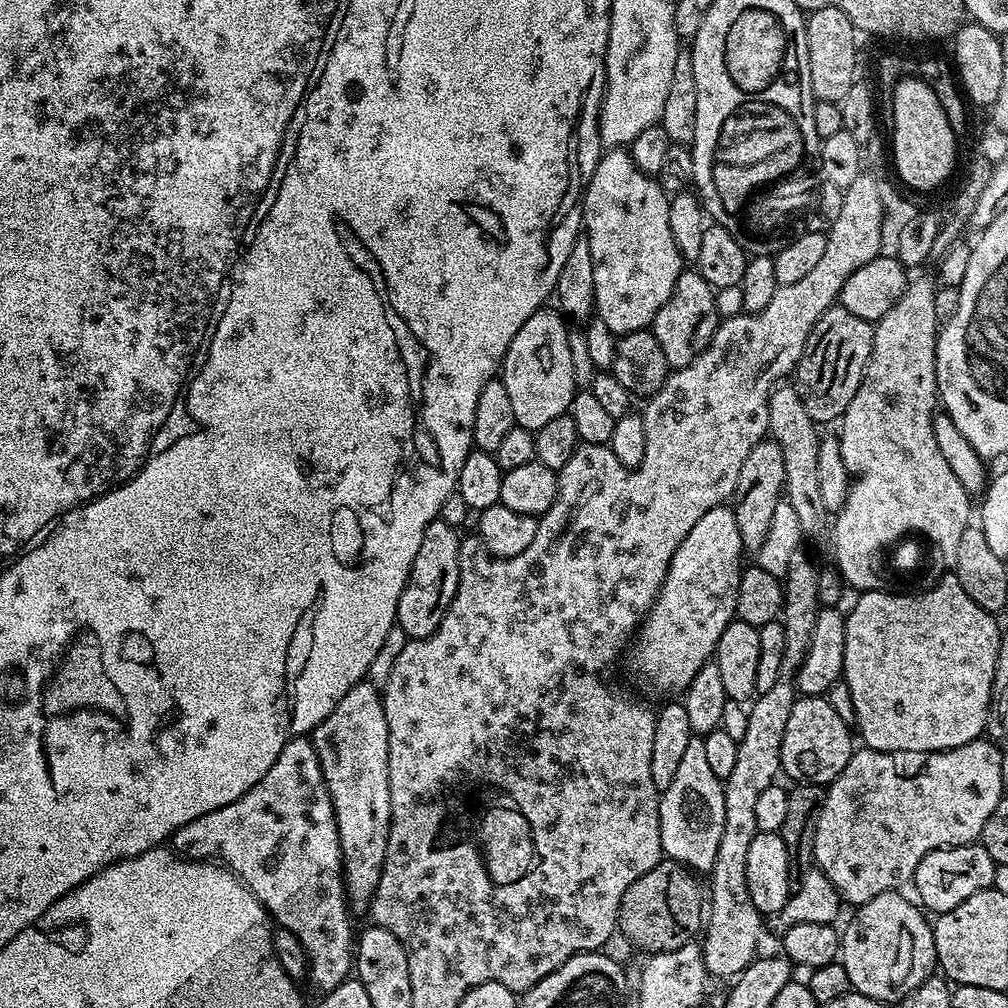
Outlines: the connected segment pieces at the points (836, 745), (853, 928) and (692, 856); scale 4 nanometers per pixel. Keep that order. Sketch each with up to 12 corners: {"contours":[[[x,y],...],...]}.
{"contours":[[[800,696],[780,767],[796,784],[831,784],[854,751],[827,698]],[[888,888],[841,931],[853,991],[898,1004],[935,971],[925,913]],[[703,739],[660,794],[663,855],[711,873],[726,818]]]}

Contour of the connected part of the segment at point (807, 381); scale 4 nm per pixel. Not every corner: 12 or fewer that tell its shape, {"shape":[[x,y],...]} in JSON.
{"shape":[[833,306],[796,363],[817,425],[839,421],[872,353],[871,323]]}

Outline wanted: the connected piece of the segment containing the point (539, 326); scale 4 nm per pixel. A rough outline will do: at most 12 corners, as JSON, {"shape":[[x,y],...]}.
{"shape":[[539,308],[514,334],[502,379],[534,434],[578,391],[569,325]]}

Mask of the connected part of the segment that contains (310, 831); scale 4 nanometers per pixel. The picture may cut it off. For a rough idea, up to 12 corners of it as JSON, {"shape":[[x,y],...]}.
{"shape":[[308,736],[173,852],[239,876],[318,993],[354,968],[330,790]]}

